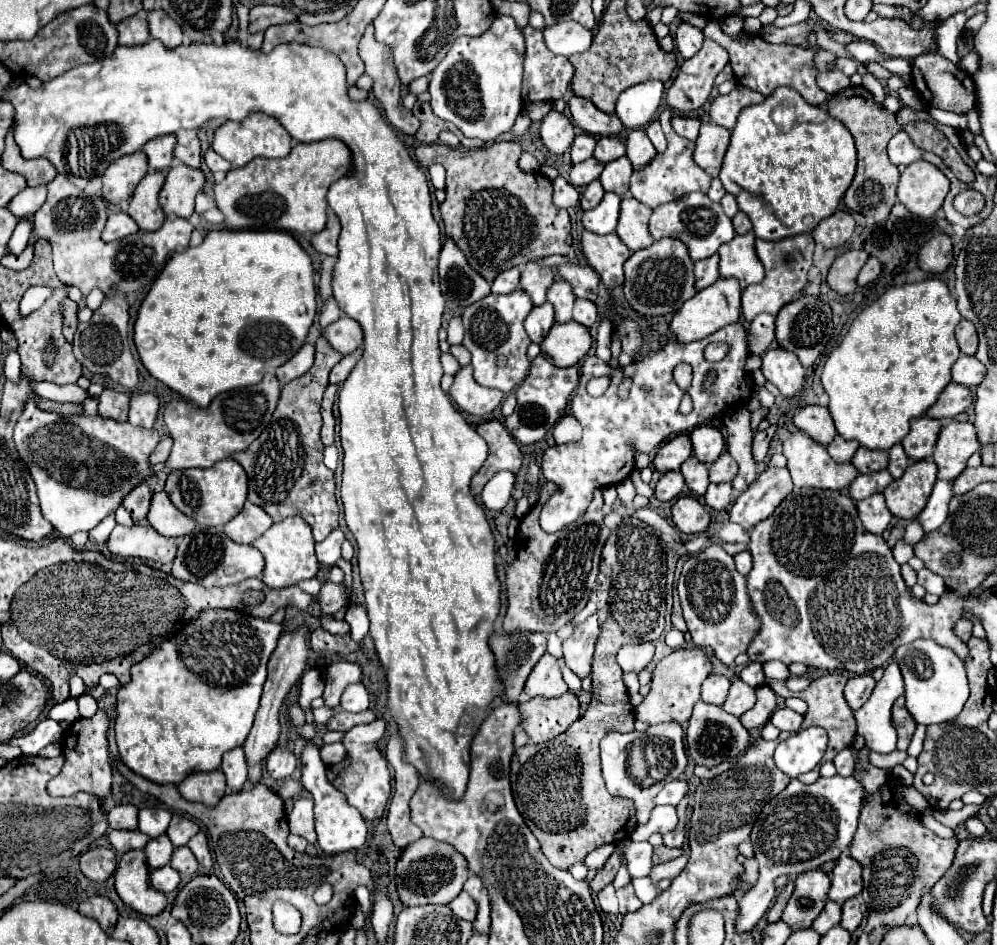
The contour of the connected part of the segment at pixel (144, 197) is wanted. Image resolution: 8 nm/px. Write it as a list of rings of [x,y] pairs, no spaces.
[[[161,172],[147,174],[135,188],[135,194],[129,204],[129,216],[139,224],[141,230],[153,232],[159,230],[165,222],[165,212],[159,204],[159,192],[165,184]]]

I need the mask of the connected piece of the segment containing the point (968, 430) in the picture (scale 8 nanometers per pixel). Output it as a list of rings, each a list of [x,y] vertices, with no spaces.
[[[945,422],[933,452],[933,460],[939,466],[937,478],[955,480],[967,468],[969,456],[975,454],[979,446],[981,444],[971,422]]]

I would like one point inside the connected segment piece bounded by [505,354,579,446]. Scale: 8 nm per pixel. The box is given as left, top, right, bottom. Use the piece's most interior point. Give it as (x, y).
(542, 399)

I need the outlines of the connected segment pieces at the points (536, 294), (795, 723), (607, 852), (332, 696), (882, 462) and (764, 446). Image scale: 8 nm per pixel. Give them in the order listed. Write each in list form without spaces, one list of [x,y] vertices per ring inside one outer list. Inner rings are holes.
[[[529,262],[521,274],[521,288],[531,296],[533,304],[539,306],[545,302],[545,294],[549,284],[555,280],[555,274],[549,266],[541,266],[537,262]]]
[[[789,708],[775,710],[771,716],[771,724],[775,728],[779,728],[781,732],[797,732],[801,728],[801,722],[803,722],[803,716],[789,710]]]
[[[607,844],[607,846],[599,846],[599,848],[595,848],[593,852],[589,852],[587,854],[587,858],[583,860],[585,864],[587,864],[587,868],[589,870],[599,870],[599,868],[603,868],[603,864],[607,862],[607,858],[611,856],[611,852],[615,850],[615,846],[613,844]]]
[[[359,662],[331,664],[327,670],[327,682],[325,682],[325,692],[323,692],[325,706],[337,708],[345,686],[355,684],[359,680],[361,680],[361,664]]]
[[[859,448],[851,460],[855,468],[861,474],[883,470],[887,466],[887,452],[885,450],[871,450],[871,448]]]
[[[771,424],[767,430],[763,432],[755,432],[755,438],[753,438],[753,458],[757,464],[761,464],[769,452],[769,444],[771,444],[771,438],[775,434],[775,424]]]

